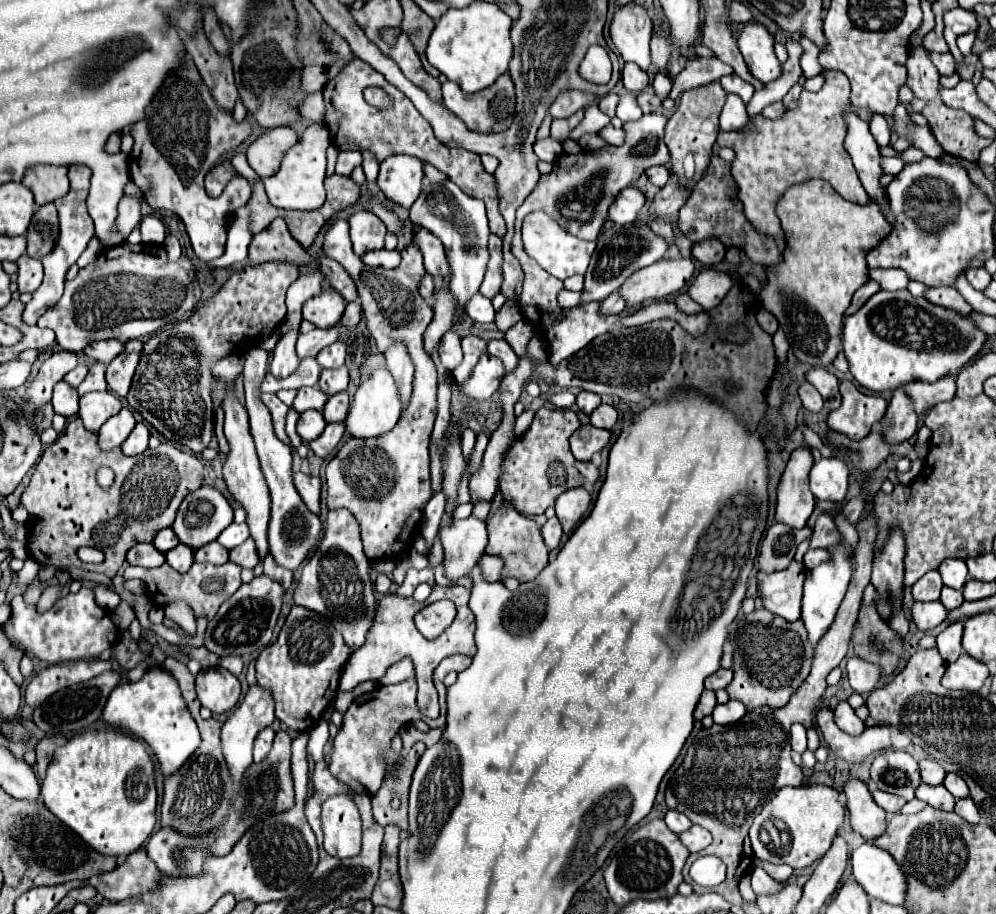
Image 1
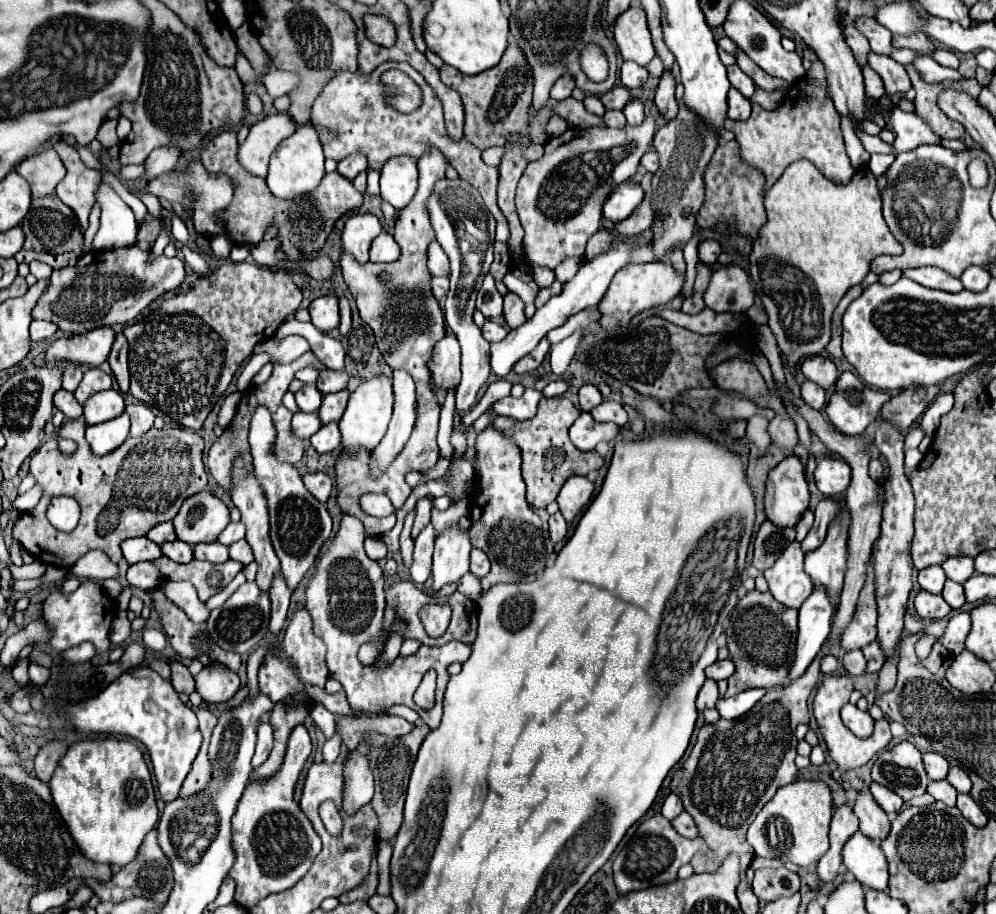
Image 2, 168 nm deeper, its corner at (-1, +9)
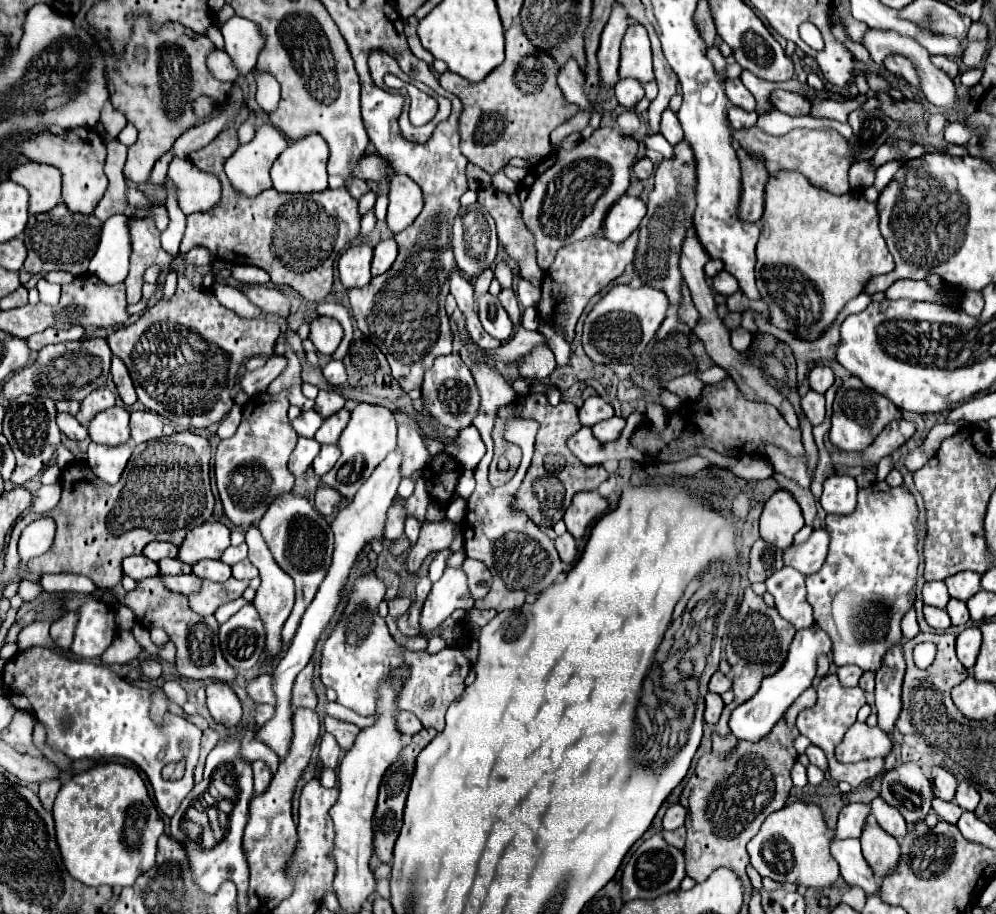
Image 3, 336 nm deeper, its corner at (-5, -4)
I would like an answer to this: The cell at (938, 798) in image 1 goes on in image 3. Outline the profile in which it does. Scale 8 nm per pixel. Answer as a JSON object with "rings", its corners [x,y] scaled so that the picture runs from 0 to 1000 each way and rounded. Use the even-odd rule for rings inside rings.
{"rings":[[[937,873],[937,886],[947,897],[951,897],[953,902],[961,902],[961,897],[963,897],[963,893],[967,888],[959,877],[949,877],[949,875],[943,875],[943,873]]]}

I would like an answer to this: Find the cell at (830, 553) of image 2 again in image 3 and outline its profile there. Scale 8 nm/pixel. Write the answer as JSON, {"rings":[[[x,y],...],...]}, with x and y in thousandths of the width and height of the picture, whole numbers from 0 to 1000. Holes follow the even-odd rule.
{"rings":[[[881,527],[874,534],[862,536],[862,551],[850,565],[830,565],[830,582],[834,586],[832,606],[826,621],[810,630],[810,659],[816,663],[818,681],[836,700],[836,722],[840,729],[860,726],[866,733],[881,733],[893,707],[905,700],[905,672],[915,663],[915,646],[919,643],[923,608],[919,602],[919,567],[921,551],[911,534],[895,534]],[[864,687],[891,687],[889,694],[864,696]]]}

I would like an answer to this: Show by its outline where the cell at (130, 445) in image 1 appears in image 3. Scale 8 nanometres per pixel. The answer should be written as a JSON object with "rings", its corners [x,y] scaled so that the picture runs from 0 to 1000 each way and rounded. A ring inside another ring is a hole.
{"rings":[[[150,449],[132,451],[132,479],[136,481],[136,486],[162,479],[162,470],[164,470],[164,457],[160,453]]]}

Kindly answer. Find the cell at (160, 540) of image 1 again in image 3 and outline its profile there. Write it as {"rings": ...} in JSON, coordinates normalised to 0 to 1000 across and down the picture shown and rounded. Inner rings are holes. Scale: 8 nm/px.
{"rings":[[[152,593],[144,602],[144,606],[156,615],[160,615],[164,611],[178,611],[178,604],[180,604],[180,600],[170,593]]]}

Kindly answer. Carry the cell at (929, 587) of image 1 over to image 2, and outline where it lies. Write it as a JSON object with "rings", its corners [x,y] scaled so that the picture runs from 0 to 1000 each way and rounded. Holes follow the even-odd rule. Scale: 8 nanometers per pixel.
{"rings":[[[941,618],[923,625],[923,640],[925,640],[925,644],[931,647],[931,649],[945,649],[949,633],[951,633],[951,631],[949,631],[947,623],[941,620]]]}

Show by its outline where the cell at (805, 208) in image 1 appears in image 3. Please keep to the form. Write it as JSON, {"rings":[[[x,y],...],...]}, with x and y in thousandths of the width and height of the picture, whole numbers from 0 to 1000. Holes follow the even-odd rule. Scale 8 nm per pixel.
{"rings":[[[782,188],[780,193],[774,193],[770,204],[768,204],[768,232],[766,232],[766,239],[764,239],[764,260],[760,265],[760,291],[758,291],[758,304],[760,304],[760,317],[764,322],[764,328],[772,335],[772,346],[774,346],[774,354],[784,359],[784,361],[790,361],[794,365],[798,365],[802,372],[808,372],[808,374],[816,374],[820,370],[824,370],[824,365],[832,359],[832,354],[840,348],[840,344],[848,337],[848,333],[852,328],[856,328],[858,324],[862,324],[868,315],[868,311],[881,302],[881,300],[891,300],[899,293],[899,287],[897,287],[897,280],[893,278],[891,274],[891,267],[889,267],[889,260],[885,258],[883,254],[883,234],[881,234],[881,225],[879,221],[872,221],[856,210],[850,210],[848,214],[836,214],[820,204],[816,204],[806,190],[802,188]]]}

